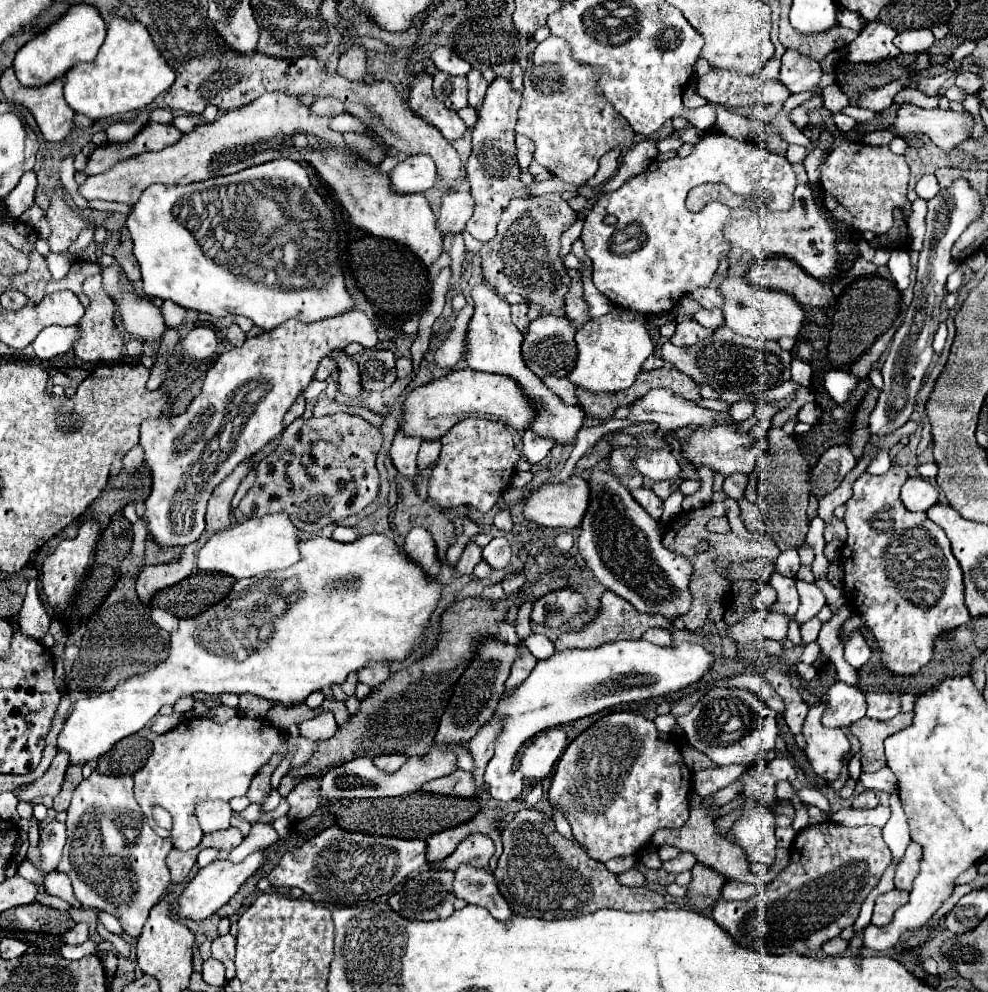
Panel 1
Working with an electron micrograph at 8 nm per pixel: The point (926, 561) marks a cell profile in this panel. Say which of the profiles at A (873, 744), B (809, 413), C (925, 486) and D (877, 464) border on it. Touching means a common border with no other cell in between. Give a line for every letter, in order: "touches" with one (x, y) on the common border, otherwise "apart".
A: apart
B: apart
C: touches (903, 502)
D: touches (879, 474)

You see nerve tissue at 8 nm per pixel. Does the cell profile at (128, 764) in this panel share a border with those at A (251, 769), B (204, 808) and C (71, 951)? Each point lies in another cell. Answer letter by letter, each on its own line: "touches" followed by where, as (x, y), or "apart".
A: touches (146, 760)
B: apart
C: apart

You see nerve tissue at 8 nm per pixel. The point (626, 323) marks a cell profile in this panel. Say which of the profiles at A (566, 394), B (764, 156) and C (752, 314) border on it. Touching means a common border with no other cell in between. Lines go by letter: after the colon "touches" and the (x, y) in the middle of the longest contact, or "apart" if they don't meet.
A: touches (569, 381)
B: touches (632, 308)
C: apart

